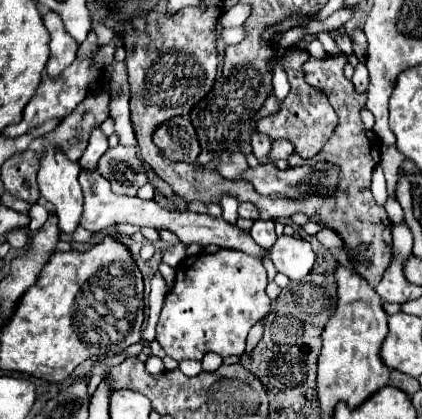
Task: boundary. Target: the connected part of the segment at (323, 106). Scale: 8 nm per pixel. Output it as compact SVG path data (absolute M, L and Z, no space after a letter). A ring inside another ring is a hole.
M293 51L289 57L283 59L285 71L289 75L291 91L289 91L289 95L285 97L281 109L275 115L265 117L265 119L261 119L261 123L257 123L257 131L267 133L273 141L283 139L283 137L289 139L295 145L295 151L305 159L315 157L321 151L321 147L329 141L329 135L333 135L333 131L337 127L337 113L333 111L327 95L321 89L309 87L309 83L305 83L303 63L307 59L309 59L309 55L299 53L299 51Z

